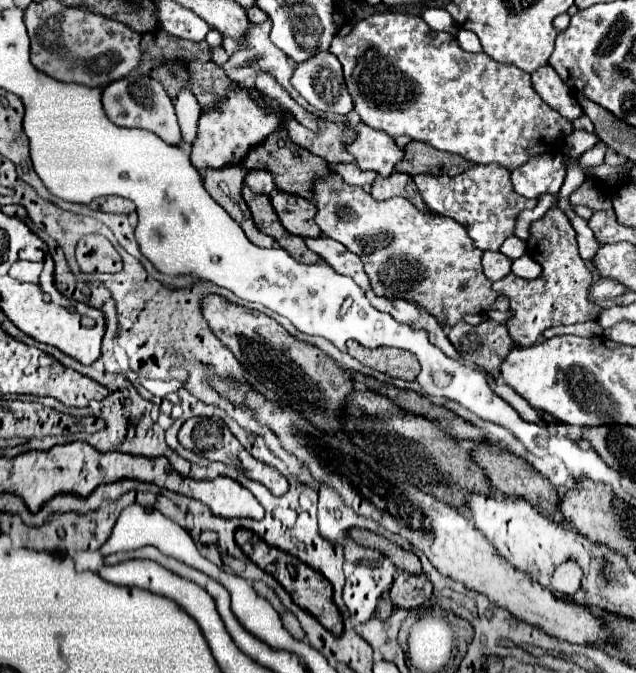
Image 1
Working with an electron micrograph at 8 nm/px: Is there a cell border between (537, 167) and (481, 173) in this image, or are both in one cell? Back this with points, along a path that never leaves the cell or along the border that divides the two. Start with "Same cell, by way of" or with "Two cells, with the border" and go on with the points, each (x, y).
Two cells, with the border (511, 171), (511, 183), (513, 184), (514, 190), (520, 196), (529, 199), (538, 199)

